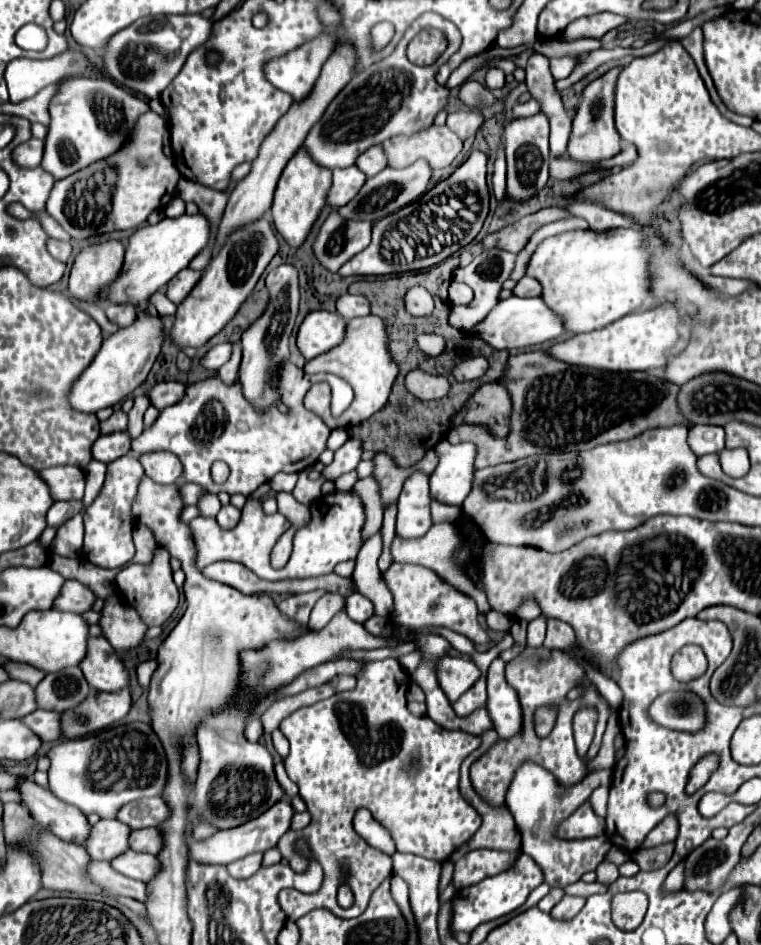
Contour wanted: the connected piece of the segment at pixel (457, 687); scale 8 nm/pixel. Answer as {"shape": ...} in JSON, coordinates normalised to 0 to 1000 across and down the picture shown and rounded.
{"shape":[[[581,696],[576,701],[576,722],[591,745],[597,745],[631,717],[631,709],[615,696]]]}

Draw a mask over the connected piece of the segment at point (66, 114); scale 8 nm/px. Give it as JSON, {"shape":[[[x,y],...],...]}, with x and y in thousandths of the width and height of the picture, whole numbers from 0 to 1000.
{"shape":[[[92,83],[81,87],[76,99],[66,108],[68,127],[53,174],[58,180],[68,182],[74,190],[152,163],[171,148],[181,125],[194,114],[187,114],[187,106],[179,106],[179,102],[168,97],[150,97],[150,93],[150,89],[113,83]]]}

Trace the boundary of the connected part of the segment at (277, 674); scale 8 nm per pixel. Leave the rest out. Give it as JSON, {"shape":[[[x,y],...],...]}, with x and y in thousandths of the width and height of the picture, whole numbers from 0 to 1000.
{"shape":[[[449,646],[426,667],[410,669],[394,677],[357,677],[342,688],[318,688],[315,690],[315,715],[310,737],[289,751],[276,753],[265,760],[258,783],[263,789],[263,825],[258,825],[258,855],[268,868],[279,868],[286,876],[307,876],[323,868],[339,866],[363,849],[376,844],[376,838],[363,825],[357,798],[344,787],[331,787],[321,779],[326,760],[334,756],[336,745],[344,739],[360,737],[373,726],[384,724],[397,711],[436,698],[447,686],[520,686],[531,681],[528,675],[512,673],[489,673],[476,660],[457,656]]]}

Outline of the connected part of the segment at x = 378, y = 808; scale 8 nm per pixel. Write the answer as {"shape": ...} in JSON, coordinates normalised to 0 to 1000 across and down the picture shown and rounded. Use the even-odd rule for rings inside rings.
{"shape":[[[510,696],[505,701],[481,701],[476,703],[468,726],[457,732],[447,732],[442,737],[434,737],[423,743],[415,743],[410,747],[394,749],[378,760],[371,762],[368,772],[381,785],[381,798],[376,800],[376,817],[384,828],[392,830],[394,842],[405,853],[405,859],[410,861],[410,870],[405,876],[386,880],[378,878],[365,891],[365,897],[373,908],[381,910],[381,916],[389,923],[399,923],[406,910],[389,902],[386,893],[392,889],[402,889],[407,897],[407,908],[415,910],[426,919],[426,933],[423,940],[415,946],[397,946],[386,944],[386,940],[371,942],[365,948],[365,954],[376,969],[381,974],[392,974],[402,969],[405,965],[415,961],[428,961],[439,965],[444,971],[470,971],[484,954],[489,944],[499,938],[499,933],[515,925],[515,909],[510,904],[491,899],[484,895],[463,876],[463,863],[470,855],[484,855],[489,863],[502,870],[502,874],[512,880],[518,887],[523,902],[539,902],[547,906],[568,906],[570,910],[586,910],[591,902],[597,902],[604,893],[610,893],[633,872],[633,863],[607,844],[602,825],[604,825],[604,808],[615,798],[631,792],[631,779],[620,779],[607,772],[586,772],[561,757],[541,758],[534,747],[534,730],[539,724],[536,711],[520,701],[518,696]],[[447,916],[460,916],[460,940],[465,944],[465,959],[452,963],[442,954],[442,942],[449,931]]]}

